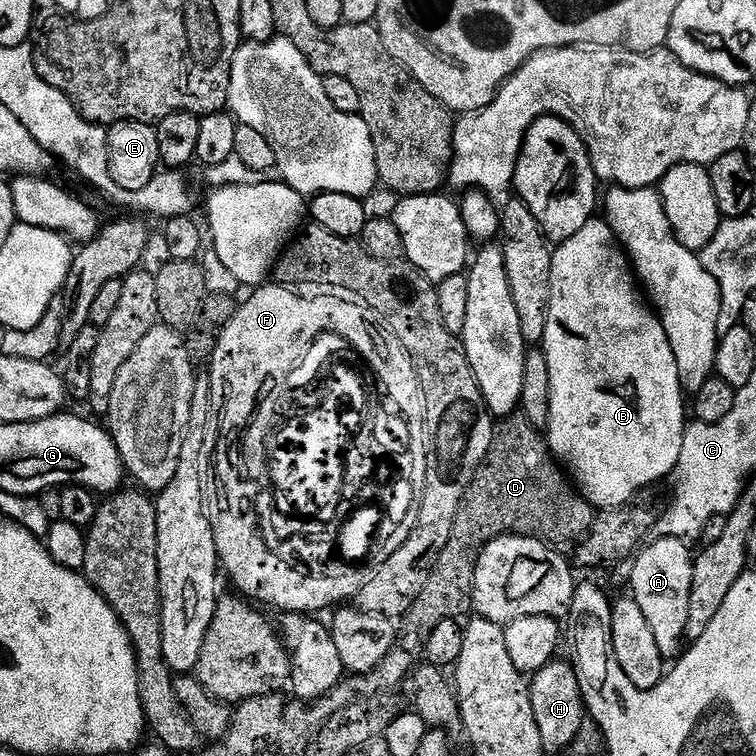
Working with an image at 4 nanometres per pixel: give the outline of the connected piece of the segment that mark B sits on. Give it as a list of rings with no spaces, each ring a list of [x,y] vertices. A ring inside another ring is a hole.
[[[590,219],[586,222],[586,226],[582,226],[582,230],[578,230],[578,234],[574,234],[574,238],[566,238],[555,245],[550,270],[550,302],[542,347],[546,354],[546,362],[550,362],[550,418],[546,429],[548,446],[553,456],[566,469],[567,475],[580,495],[592,505],[593,509],[620,508],[633,498],[639,497],[636,495],[643,488],[648,488],[659,480],[667,481],[682,454],[682,438],[686,427],[686,419],[684,420],[686,393],[680,386],[678,362],[674,362],[674,350],[670,350],[670,338],[666,338],[666,330],[638,283],[628,253],[620,247],[620,242],[612,233],[612,227],[608,225],[607,219]]]

